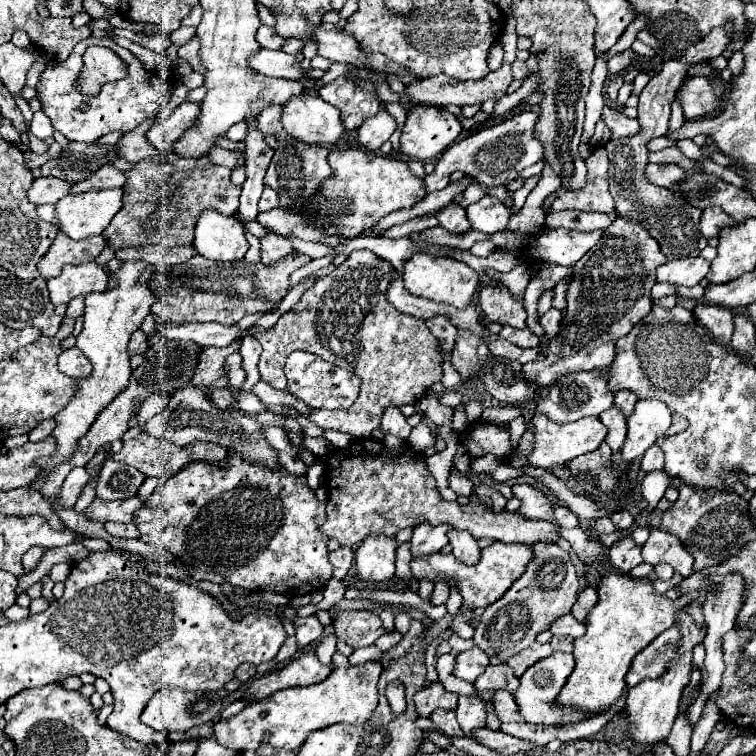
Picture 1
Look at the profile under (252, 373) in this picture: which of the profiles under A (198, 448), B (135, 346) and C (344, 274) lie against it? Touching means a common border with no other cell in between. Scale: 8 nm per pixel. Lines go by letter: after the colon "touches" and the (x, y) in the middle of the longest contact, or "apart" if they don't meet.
A: apart
B: apart
C: touches (259, 355)

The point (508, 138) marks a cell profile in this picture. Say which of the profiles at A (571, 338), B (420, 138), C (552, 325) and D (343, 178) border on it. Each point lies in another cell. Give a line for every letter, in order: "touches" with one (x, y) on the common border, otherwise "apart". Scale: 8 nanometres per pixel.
A: apart
B: touches (449, 146)
C: apart
D: touches (424, 187)

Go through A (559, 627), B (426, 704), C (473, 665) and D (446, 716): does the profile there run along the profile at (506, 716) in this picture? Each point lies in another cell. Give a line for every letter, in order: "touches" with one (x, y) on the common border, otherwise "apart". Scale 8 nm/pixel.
A: apart
B: apart
C: apart
D: apart

